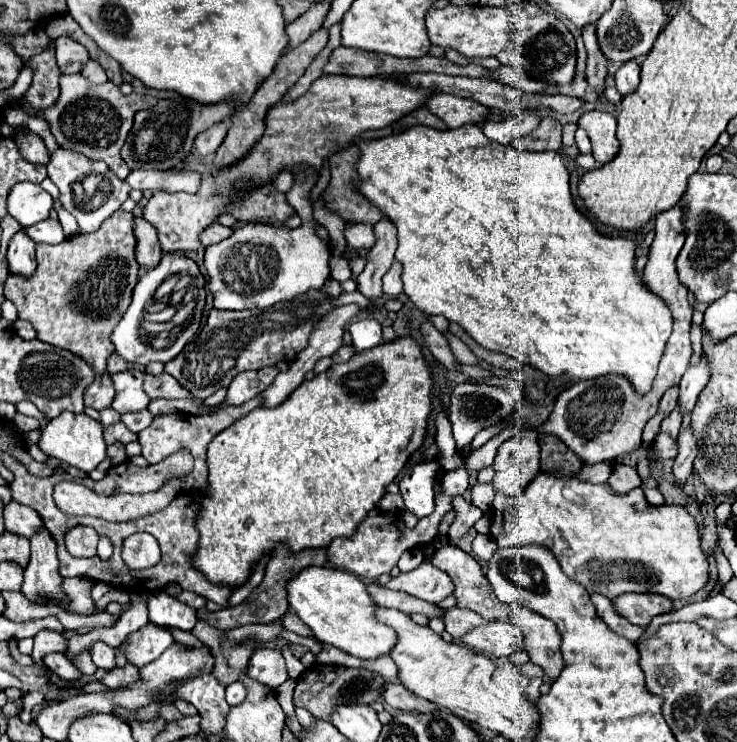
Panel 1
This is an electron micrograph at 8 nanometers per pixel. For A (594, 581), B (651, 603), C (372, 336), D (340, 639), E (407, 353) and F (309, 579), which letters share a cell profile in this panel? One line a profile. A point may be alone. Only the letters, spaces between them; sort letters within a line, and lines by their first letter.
A
B
C
D F
E

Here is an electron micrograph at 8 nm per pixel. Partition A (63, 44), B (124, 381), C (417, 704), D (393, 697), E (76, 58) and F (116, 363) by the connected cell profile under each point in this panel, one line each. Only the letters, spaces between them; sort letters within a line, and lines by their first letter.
A E
B
C D
F

